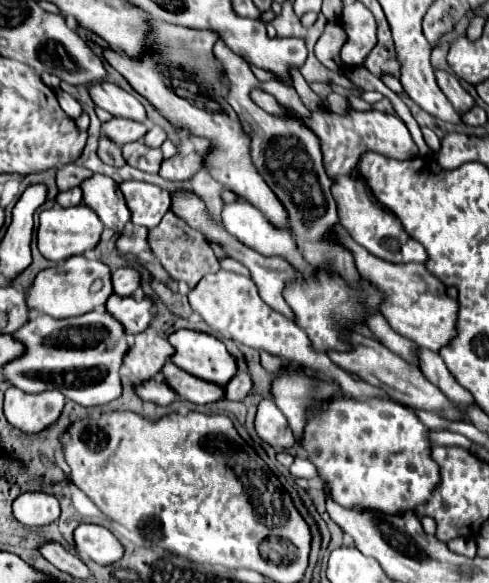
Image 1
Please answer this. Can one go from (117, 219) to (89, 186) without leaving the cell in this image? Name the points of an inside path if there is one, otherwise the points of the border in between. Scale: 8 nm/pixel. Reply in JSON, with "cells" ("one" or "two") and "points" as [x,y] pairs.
{"cells":"one","points":[[103,206]]}

